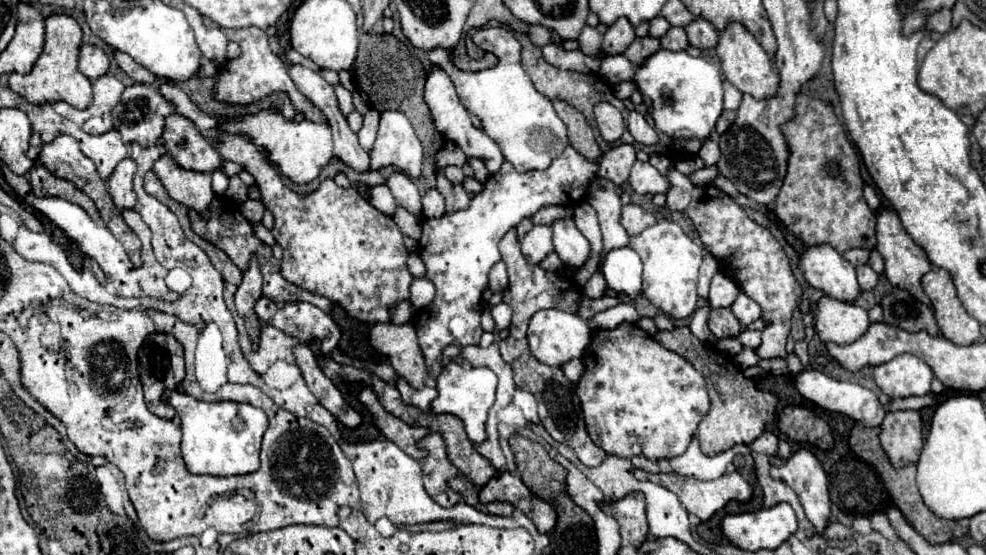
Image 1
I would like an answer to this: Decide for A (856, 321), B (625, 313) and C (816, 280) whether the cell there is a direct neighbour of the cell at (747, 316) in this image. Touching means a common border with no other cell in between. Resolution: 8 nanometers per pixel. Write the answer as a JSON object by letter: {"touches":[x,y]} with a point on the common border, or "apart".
{"A":"apart","B":"apart","C":"apart"}

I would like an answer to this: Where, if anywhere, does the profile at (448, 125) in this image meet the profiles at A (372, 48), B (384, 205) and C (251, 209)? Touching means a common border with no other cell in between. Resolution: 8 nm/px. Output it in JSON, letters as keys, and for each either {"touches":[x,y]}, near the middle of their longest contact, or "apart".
{"A":{"touches":[429,110]},"B":"apart","C":"apart"}

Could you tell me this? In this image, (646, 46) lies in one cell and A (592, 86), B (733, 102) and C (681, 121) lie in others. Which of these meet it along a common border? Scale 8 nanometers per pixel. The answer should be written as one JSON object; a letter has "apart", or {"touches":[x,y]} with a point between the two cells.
{"A":"apart","B":"apart","C":{"touches":[644,60]}}

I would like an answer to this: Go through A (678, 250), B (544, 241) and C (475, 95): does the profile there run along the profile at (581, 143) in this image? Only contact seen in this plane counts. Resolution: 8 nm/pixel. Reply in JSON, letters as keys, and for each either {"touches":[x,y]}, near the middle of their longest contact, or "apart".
{"A":"apart","B":"apart","C":{"touches":[562,121]}}

